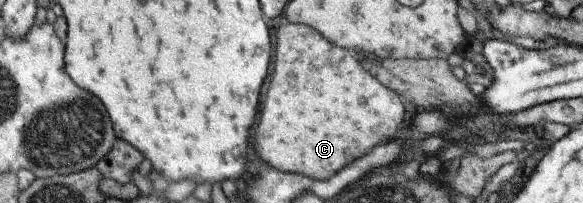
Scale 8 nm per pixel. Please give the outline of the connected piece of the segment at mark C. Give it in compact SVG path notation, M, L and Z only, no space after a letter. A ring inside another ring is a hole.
M289 23L288 25L282 25L278 29L279 34L279 48L277 48L277 64L275 64L275 76L273 76L273 84L271 84L271 90L269 90L269 96L267 96L267 102L265 102L265 112L261 112L261 128L257 128L257 144L259 144L259 152L261 156L271 162L273 166L285 170L285 172L303 172L311 178L317 180L331 180L336 174L339 174L341 170L345 170L349 164L355 162L355 158L361 158L361 156L367 156L371 154L377 146L381 146L381 142L385 142L387 138L393 140L397 138L403 122L405 122L405 116L407 116L407 108L403 104L403 98L401 98L400 92L395 92L392 88L387 88L385 83L377 76L373 76L364 64L359 62L359 55L343 48L340 45L333 44L328 37L324 35L317 28L309 26L308 24L301 23Z

